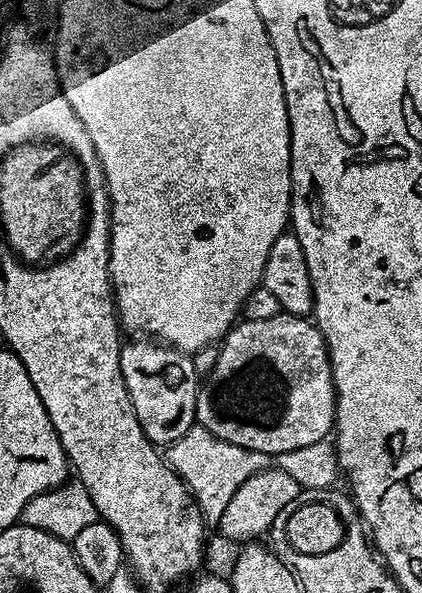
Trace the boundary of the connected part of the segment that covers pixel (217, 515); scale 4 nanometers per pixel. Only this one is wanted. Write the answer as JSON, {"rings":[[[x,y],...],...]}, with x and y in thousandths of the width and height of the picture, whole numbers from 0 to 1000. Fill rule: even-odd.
{"rings":[[[457,718],[441,732],[431,732],[431,739],[422,739],[422,745],[396,750],[393,774],[443,816],[474,865],[493,880],[521,879],[526,860],[545,853],[545,840],[555,840],[573,813],[623,796],[640,782],[637,764],[595,762],[590,755],[555,752],[472,718]]]}

